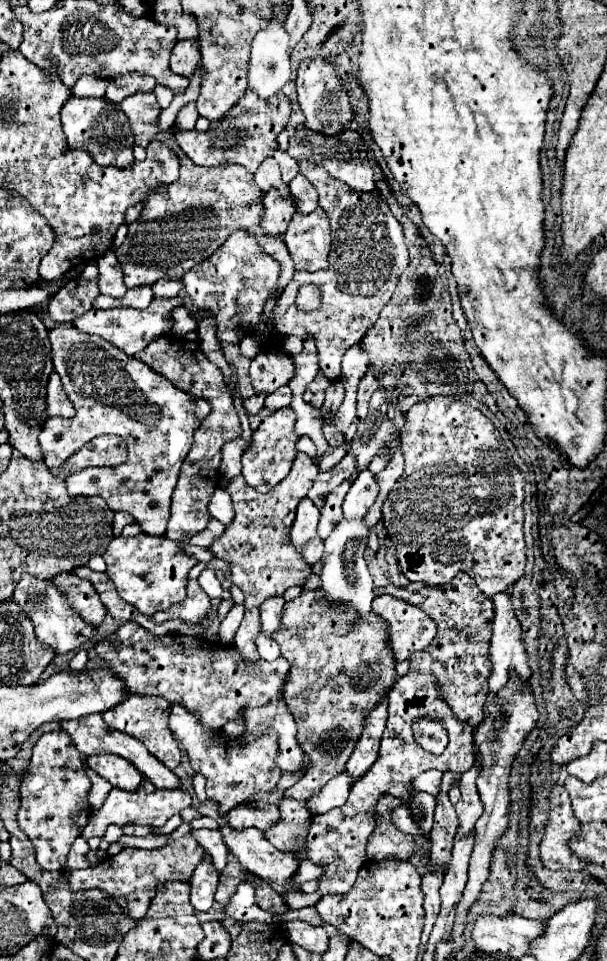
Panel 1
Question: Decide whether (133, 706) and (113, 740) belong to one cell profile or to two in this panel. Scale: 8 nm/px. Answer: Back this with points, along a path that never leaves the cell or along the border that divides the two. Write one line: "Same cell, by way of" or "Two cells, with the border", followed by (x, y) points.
Two cells, with the border (103, 714), (105, 724), (108, 727), (135, 737), (146, 746), (146, 749), (158, 761), (162, 761), (168, 769), (176, 771)

